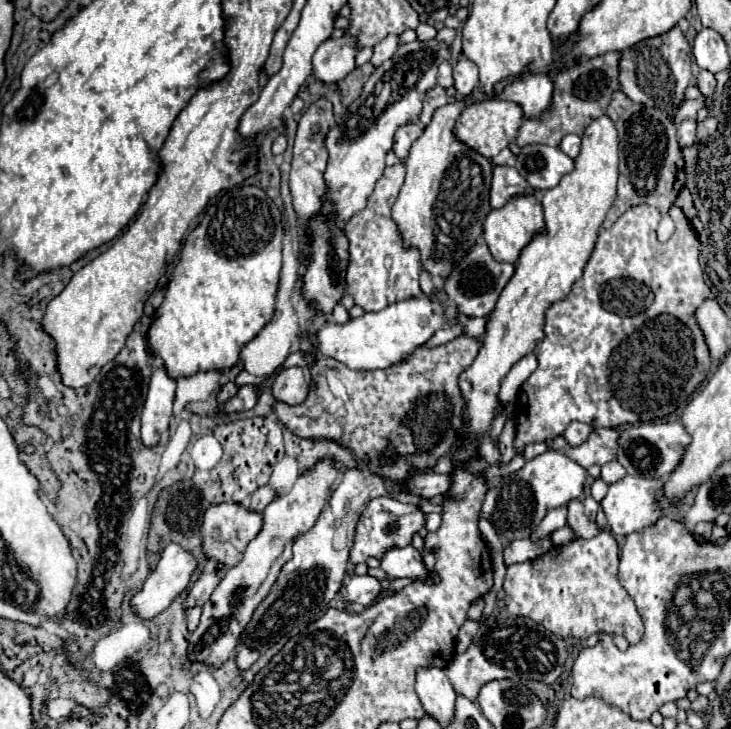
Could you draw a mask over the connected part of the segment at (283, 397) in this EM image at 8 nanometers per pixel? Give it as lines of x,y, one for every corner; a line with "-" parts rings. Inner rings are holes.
302,367
282,369
272,383
272,395
276,401
288,405
300,405
308,395
306,371

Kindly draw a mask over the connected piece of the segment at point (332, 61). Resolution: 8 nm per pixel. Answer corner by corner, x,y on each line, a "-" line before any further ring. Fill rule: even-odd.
340,37
340,39
328,39
324,41
314,57
312,57
312,67
314,67
314,77
322,83
338,83
348,75
354,67
354,57
356,57
356,47
352,37

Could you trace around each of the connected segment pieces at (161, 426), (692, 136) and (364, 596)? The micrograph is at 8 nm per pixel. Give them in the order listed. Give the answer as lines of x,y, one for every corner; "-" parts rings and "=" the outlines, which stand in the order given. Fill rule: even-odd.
164,367
156,369
142,409
140,437
144,447
156,447
162,435
168,431
168,425
172,419
174,391
176,391
176,381
168,377
=
684,119
678,125
678,143
680,143
680,147
690,147
694,141
696,141
696,121
=
352,575
344,583
344,591
346,591
346,599
350,603
360,603
360,605
368,607
378,599
382,587
380,587
380,581
370,575

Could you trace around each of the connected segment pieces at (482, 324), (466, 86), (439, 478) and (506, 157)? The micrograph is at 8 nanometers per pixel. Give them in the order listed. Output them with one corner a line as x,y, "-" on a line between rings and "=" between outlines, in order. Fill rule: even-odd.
458,315
456,319
458,325
464,327
464,335
472,337
472,339
480,339
486,331
486,319
484,317
466,317
466,315
=
460,55
458,63
454,65
454,87
458,95
470,95
478,87
478,67
464,55
=
418,473
406,479
406,491
424,499
432,499
436,495
444,495
450,487
450,475
438,473
=
508,147
504,148
497,156
492,159
495,166
511,166
516,164
516,157

